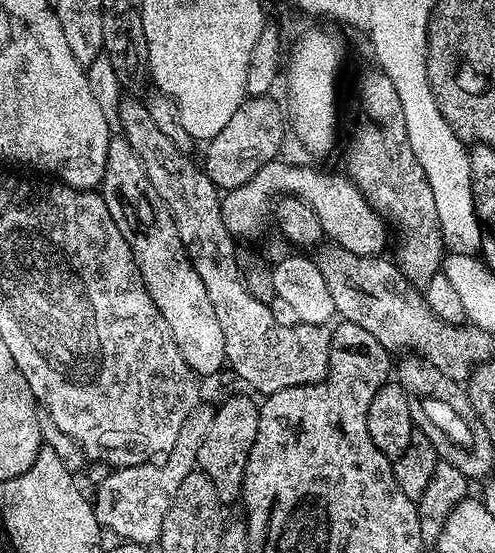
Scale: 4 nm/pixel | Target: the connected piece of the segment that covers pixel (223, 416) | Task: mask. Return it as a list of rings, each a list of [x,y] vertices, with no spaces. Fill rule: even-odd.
[[[230,396],[222,405],[217,405],[212,426],[208,426],[208,434],[204,434],[198,447],[197,467],[212,478],[212,486],[216,486],[216,494],[224,506],[230,506],[233,500],[235,503],[241,497],[244,466],[248,462],[252,442],[256,442],[259,405],[256,400],[254,404],[255,397],[250,396]]]

